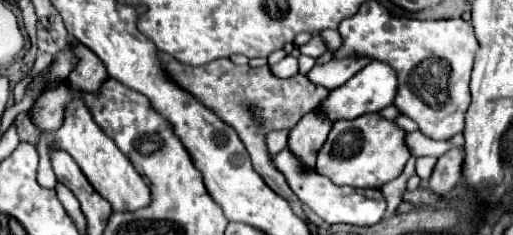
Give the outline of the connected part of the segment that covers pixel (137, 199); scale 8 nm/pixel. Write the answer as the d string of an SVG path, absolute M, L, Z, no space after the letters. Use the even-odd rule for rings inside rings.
M75 91L75 105L67 107L67 117L63 119L63 125L57 131L51 133L43 133L37 145L39 151L39 173L37 173L37 183L41 187L55 188L55 173L51 169L49 163L49 145L55 143L59 149L65 149L75 163L81 167L81 171L85 173L85 177L89 179L89 183L95 187L95 191L107 199L113 207L113 211L137 211L141 207L151 205L153 195L149 185L145 183L145 179L141 179L141 175L137 173L137 169L133 167L133 163L117 149L117 145L93 123L89 109L83 107L81 103L81 93ZM69 113L73 113L75 117L69 117Z

